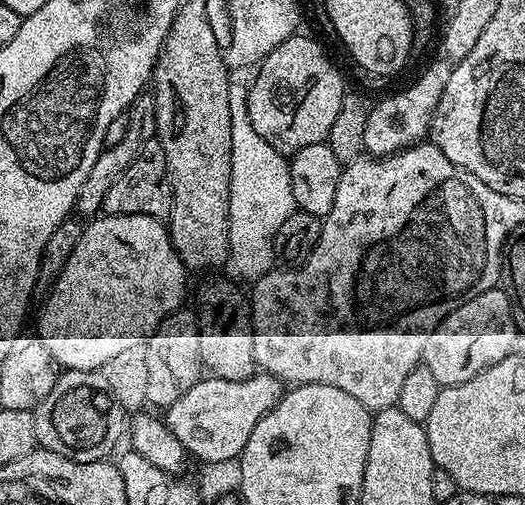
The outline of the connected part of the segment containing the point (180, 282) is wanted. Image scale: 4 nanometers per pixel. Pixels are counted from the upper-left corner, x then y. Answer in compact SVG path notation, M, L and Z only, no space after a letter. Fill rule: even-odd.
M99 215L83 227L76 250L72 250L72 258L68 258L64 270L59 272L58 279L49 289L50 297L38 316L36 335L48 348L48 354L52 354L54 363L63 369L99 371L117 352L139 343L165 316L183 307L186 276L187 269L172 246L167 225L161 219Z

